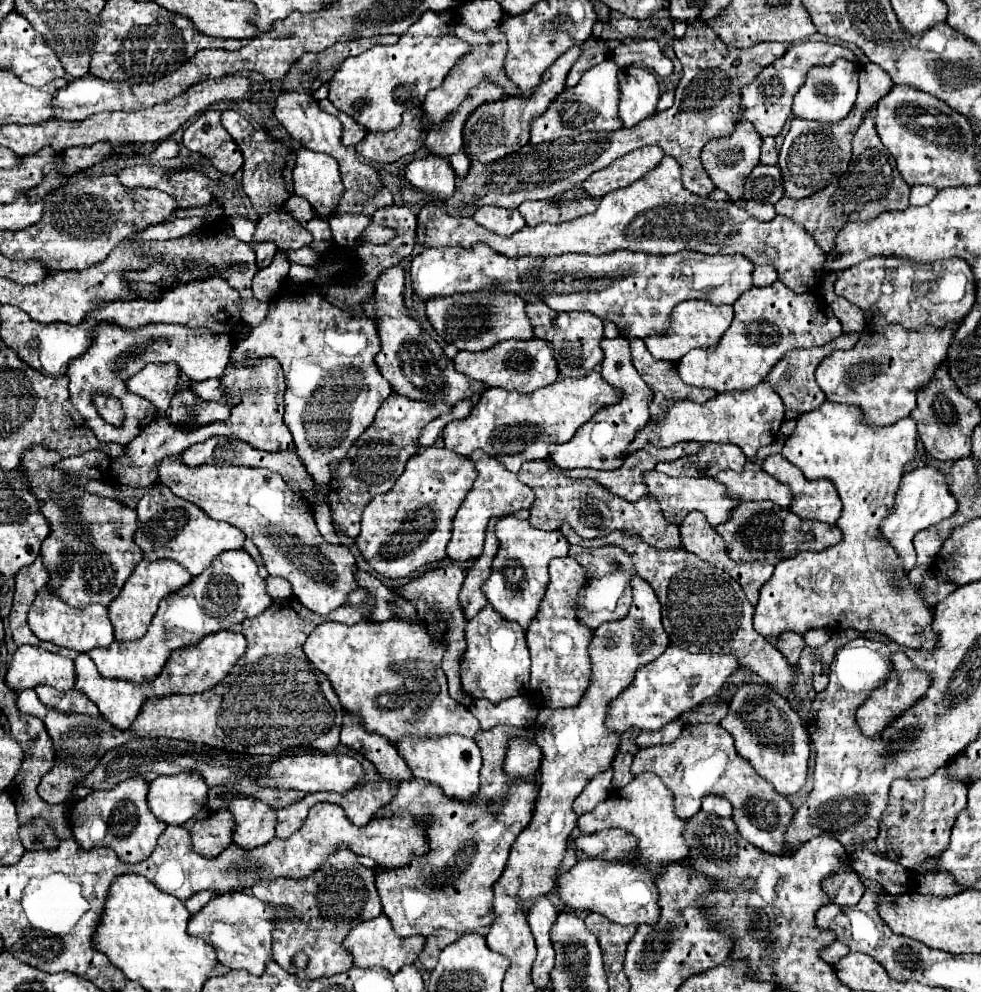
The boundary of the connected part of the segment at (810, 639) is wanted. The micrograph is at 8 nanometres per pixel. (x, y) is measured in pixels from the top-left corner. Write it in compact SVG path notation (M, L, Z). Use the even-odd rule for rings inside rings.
M817 628L817 630L809 630L803 638L809 646L819 646L825 644L825 640L829 640L829 632L825 628Z

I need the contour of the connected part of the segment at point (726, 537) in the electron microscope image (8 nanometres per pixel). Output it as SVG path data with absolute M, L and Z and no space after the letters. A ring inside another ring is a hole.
M741 502L733 508L727 522L715 526L715 532L723 538L727 556L735 562L761 562L779 564L793 558L801 550L825 550L841 540L841 530L835 524L819 520L797 518L789 508L781 508L773 502Z

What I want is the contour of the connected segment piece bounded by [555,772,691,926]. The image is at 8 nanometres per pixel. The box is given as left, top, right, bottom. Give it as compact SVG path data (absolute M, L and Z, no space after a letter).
M643 772L643 774L637 774L637 778L629 786L625 786L621 790L615 790L595 810L579 816L577 826L579 826L581 834L595 834L595 832L601 832L601 830L619 828L619 830L625 830L627 834L635 836L637 838L637 848L633 850L635 858L633 858L633 862L623 862L623 860L609 862L609 860L603 860L603 858L589 858L585 854L577 854L577 862L569 870L565 870L563 874L557 872L555 892L559 896L559 900L571 910L599 912L599 914L611 918L617 924L635 924L635 926L639 926L639 924L657 922L657 918L659 918L659 906L657 906L657 892L659 890L657 890L657 884L655 884L657 872L663 870L669 864L685 862L689 858L689 852L691 852L689 846L685 844L687 820L683 820L675 814L673 800L675 798L673 798L671 790L663 784L663 780L657 774Z

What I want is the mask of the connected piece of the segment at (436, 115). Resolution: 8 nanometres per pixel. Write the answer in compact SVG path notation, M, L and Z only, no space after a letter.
M457 24L457 26L455 26L455 34L457 34L461 40L469 42L469 44L473 46L473 50L471 50L469 54L465 54L465 58L461 58L461 62L457 62L457 64L451 68L451 72L447 74L445 82L443 82L439 88L435 88L435 90L431 90L431 92L427 94L427 98L425 98L423 106L421 106L421 110L423 110L423 118L429 122L429 128L441 126L443 120L447 120L451 114L457 112L457 108L463 104L463 100L469 96L469 92L471 92L473 88L477 88L481 82L485 82L485 80L487 80L487 82L493 82L493 84L497 84L497 86L501 86L501 90L503 90L507 96L519 94L519 88L517 88L517 86L509 80L509 76L505 74L505 58L507 58L507 48L509 48L509 44L507 44L507 36L501 34L499 26L489 28L489 30L485 30L485 32L475 32L475 30L471 30L469 26L465 26L465 24Z

